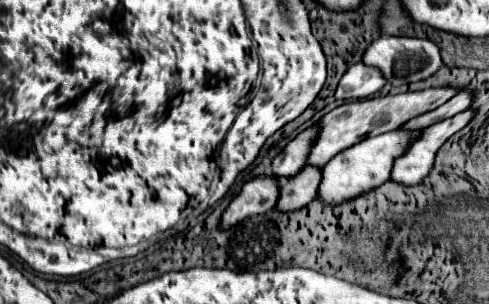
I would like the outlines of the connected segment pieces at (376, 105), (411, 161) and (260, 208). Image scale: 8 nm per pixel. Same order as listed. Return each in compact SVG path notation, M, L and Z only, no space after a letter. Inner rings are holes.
M439 87L439 89L423 89L423 91L413 91L413 93L387 95L387 97L373 97L373 99L343 103L341 107L325 113L317 121L317 127L319 127L317 139L313 141L313 149L309 149L309 155L307 155L307 163L305 165L325 167L337 153L353 147L361 139L371 137L371 135L383 135L387 131L395 131L405 121L409 121L409 119L413 119L417 115L423 115L427 111L437 109L439 105L443 105L445 101L449 101L455 93L457 93L457 89Z
M467 109L467 111L457 113L455 117L435 123L433 127L425 127L421 131L421 135L409 143L407 151L393 161L391 181L405 185L405 187L419 185L429 175L433 161L435 161L435 153L439 151L439 147L453 133L461 131L471 119L473 119L473 113Z
M257 177L243 185L241 193L229 203L221 217L221 229L231 229L247 217L263 215L275 207L279 183L275 177Z

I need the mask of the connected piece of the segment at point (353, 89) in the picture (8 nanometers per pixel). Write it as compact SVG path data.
M351 65L343 79L339 81L339 87L335 91L335 99L351 101L351 99L363 99L375 95L385 85L385 77L375 69L367 65Z

